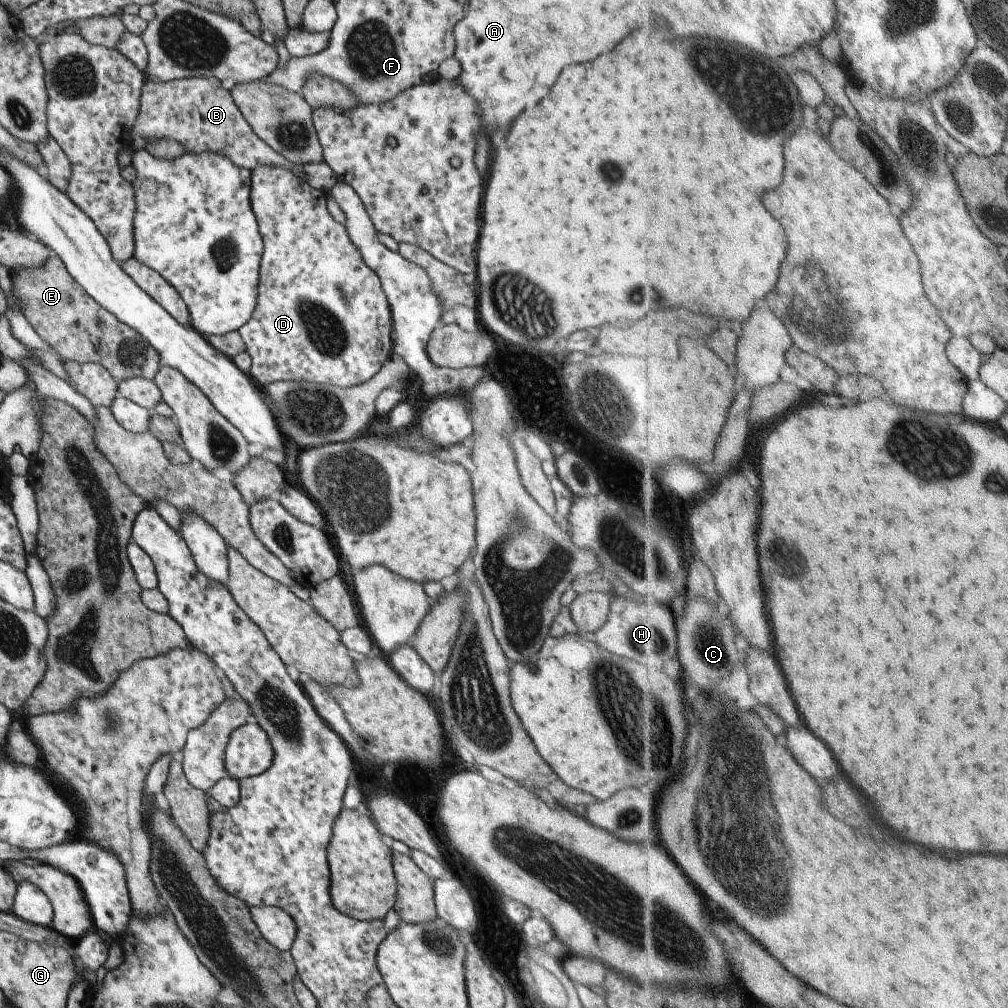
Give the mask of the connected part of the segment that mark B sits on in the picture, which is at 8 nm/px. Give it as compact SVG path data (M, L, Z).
M187 77L184 79L175 79L156 83L145 78L143 86L140 88L140 107L135 122L132 124L132 142L130 147L132 150L143 149L147 139L153 138L171 138L184 146L184 152L200 153L203 151L215 151L232 162L236 167L251 172L258 164L266 164L269 166L280 166L289 169L300 179L305 179L309 186L319 189L324 193L329 192L330 188L335 184L336 173L327 166L323 161L319 164L310 165L294 165L285 160L280 154L272 151L247 124L244 116L239 112L237 105L233 102L232 96L228 90L221 88L220 81L213 77Z

